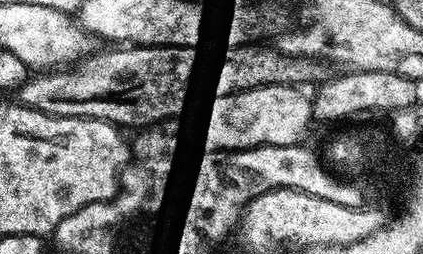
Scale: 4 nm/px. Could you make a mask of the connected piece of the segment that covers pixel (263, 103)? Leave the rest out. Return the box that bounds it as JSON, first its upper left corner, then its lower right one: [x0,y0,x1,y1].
[202,85,312,150]

